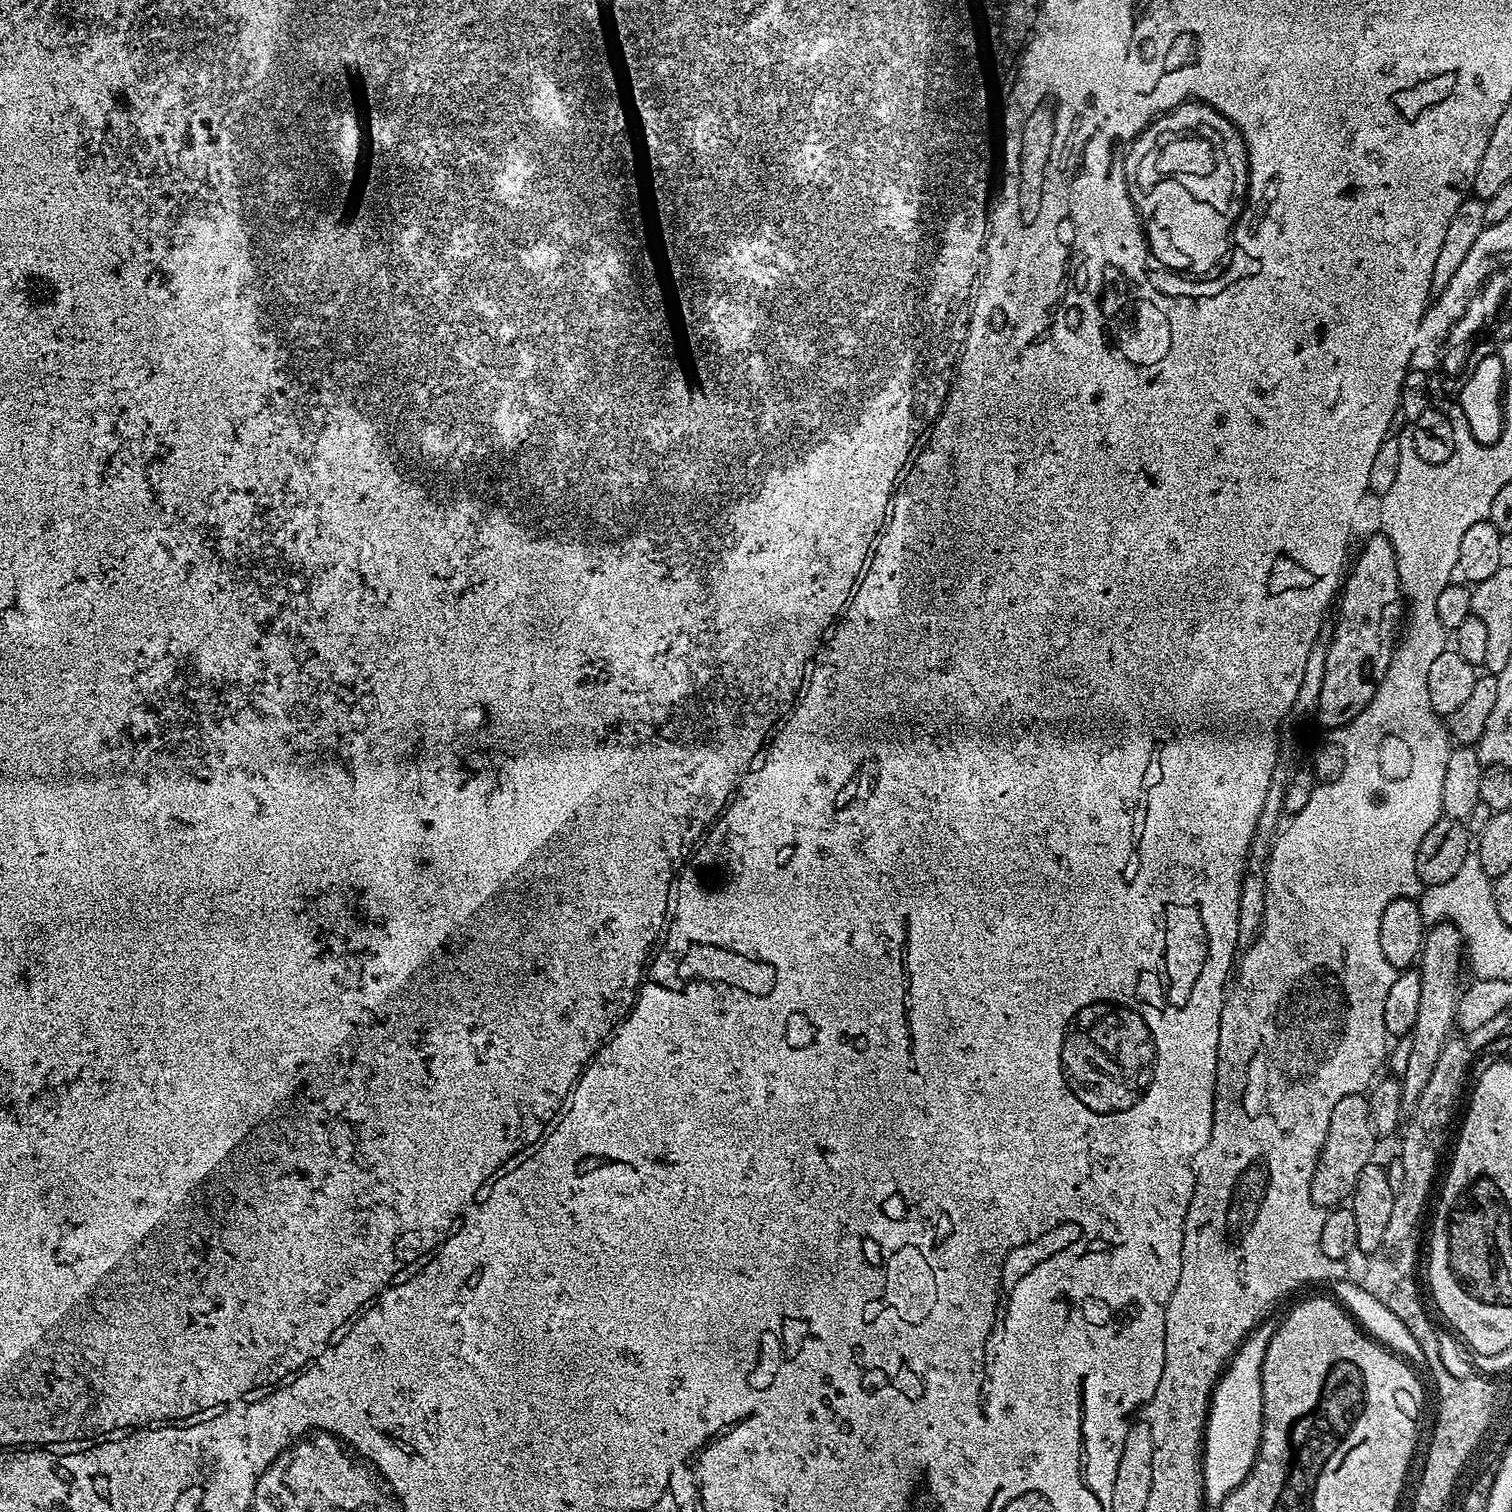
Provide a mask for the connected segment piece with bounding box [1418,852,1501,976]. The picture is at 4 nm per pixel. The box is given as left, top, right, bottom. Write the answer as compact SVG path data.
M1470 852L1466 859L1446 882L1425 885L1418 896L1418 906L1426 924L1443 923L1445 919L1455 924L1463 934L1468 955L1468 966L1475 976L1479 974L1480 960L1488 960L1488 908L1492 908L1492 916L1501 917L1497 904L1493 898L1493 881L1482 870L1481 860L1474 852Z

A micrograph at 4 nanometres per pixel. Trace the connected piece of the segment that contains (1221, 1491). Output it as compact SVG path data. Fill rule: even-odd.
M1271 1322L1258 1325L1240 1344L1240 1349L1232 1355L1212 1390L1208 1423L1204 1429L1204 1499L1209 1505L1223 1504L1224 1499L1247 1478L1253 1464L1256 1463L1256 1453L1260 1450L1260 1431L1264 1428L1264 1399L1260 1371L1264 1369L1266 1350L1276 1329L1277 1325Z

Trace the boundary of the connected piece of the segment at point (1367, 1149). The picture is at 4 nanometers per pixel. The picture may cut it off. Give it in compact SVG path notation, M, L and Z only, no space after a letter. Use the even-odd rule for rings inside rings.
M1350 1094L1341 1098L1334 1106L1334 1114L1330 1114L1330 1130L1326 1134L1326 1142L1314 1170L1314 1202L1325 1210L1343 1205L1352 1195L1358 1182L1358 1174L1362 1174L1362 1166L1373 1163L1376 1143L1378 1137L1370 1119L1369 1097L1364 1094Z

